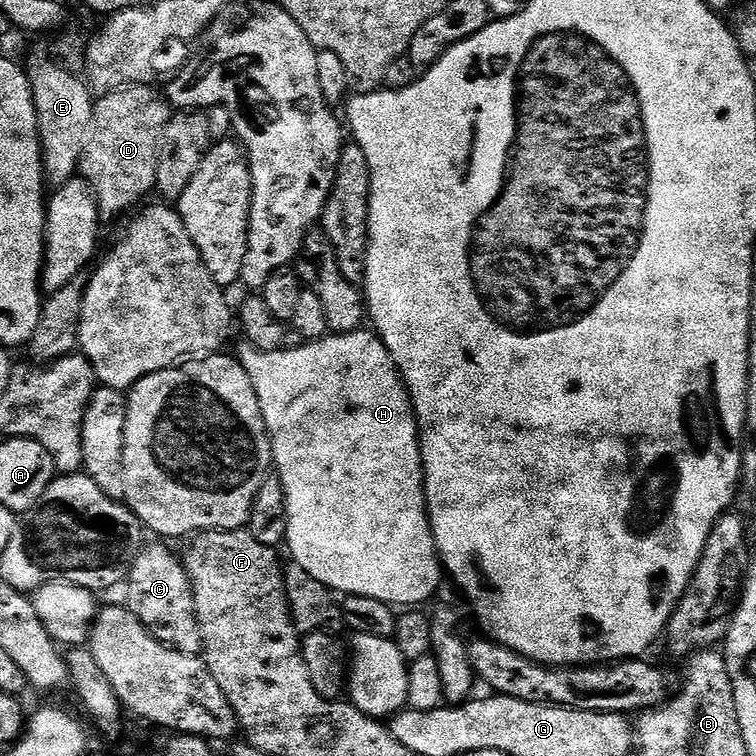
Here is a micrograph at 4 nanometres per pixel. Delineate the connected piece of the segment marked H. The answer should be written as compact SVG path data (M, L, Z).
M372 330L329 334L323 340L288 346L278 352L260 352L247 342L241 345L238 359L258 394L262 418L272 440L274 472L284 487L284 534L286 548L292 551L291 559L298 566L302 566L311 578L316 578L333 593L342 592L345 597L365 596L378 599L389 606L424 606L440 588L442 565L440 553L437 552L432 537L432 523L428 521L428 505L424 502L424 463L420 457L420 426L416 419L416 411L412 408L412 398L404 387L404 380L390 350L386 350L379 335Z

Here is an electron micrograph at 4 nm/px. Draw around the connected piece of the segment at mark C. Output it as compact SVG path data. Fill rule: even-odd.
M156 542L141 547L136 553L126 577L128 601L126 607L151 632L152 637L168 648L178 650L187 656L200 656L204 650L204 639L196 625L196 603L192 597L192 583L184 561L167 548L167 543Z

